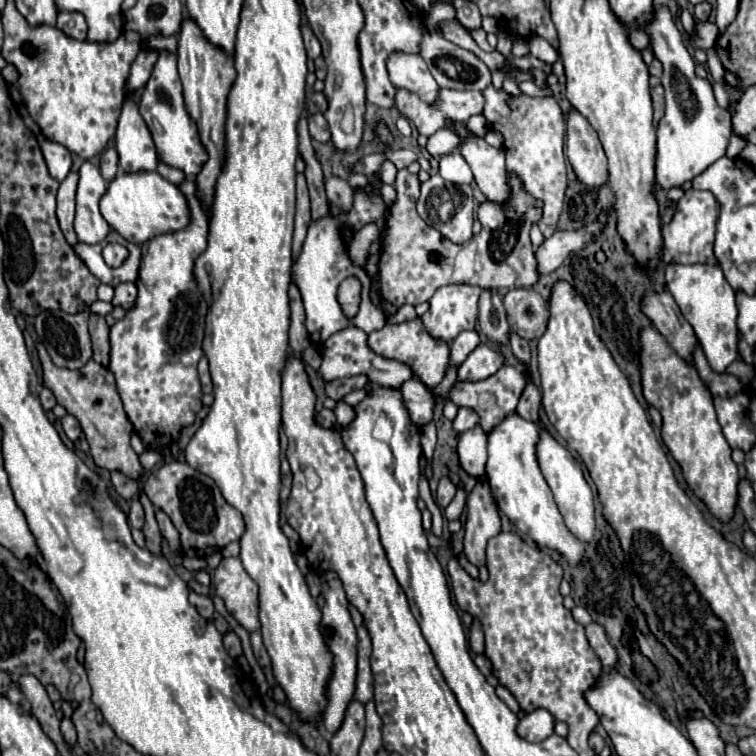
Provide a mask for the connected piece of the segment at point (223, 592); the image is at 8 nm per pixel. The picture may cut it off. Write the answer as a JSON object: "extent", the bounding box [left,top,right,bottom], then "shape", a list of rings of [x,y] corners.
{"extent":[214,558,260,630],"shape":[[[222,558],[214,572],[216,594],[224,600],[228,612],[248,630],[260,630],[258,622],[258,586],[244,570],[240,558]]]}

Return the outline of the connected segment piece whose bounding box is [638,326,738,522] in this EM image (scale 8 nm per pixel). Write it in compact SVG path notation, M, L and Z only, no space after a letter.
M646 326L644 330L640 330L640 358L638 358L638 362L640 362L642 394L644 394L644 398L650 406L660 410L662 420L664 420L664 424L662 424L664 444L668 446L674 460L680 464L682 474L684 474L688 486L694 490L694 494L708 506L708 510L716 518L720 518L722 522L728 522L734 514L736 496L738 496L738 468L730 458L732 448L728 446L728 442L726 442L726 438L720 430L720 424L716 420L716 410L714 410L714 404L712 404L712 392L702 382L696 368L692 364L688 364L686 360L682 360L672 350L668 340L654 326Z

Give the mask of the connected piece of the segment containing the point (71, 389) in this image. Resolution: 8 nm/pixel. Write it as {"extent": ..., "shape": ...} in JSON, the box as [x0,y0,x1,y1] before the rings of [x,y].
{"extent":[36,344,144,480],"shape":[[[36,344],[36,350],[38,350],[40,362],[42,362],[42,370],[44,370],[44,386],[50,388],[52,394],[56,396],[58,404],[64,406],[66,412],[72,414],[80,422],[84,436],[90,444],[90,454],[92,454],[94,462],[100,468],[106,468],[110,472],[118,470],[132,480],[138,480],[140,476],[144,476],[144,468],[140,466],[140,458],[130,446],[130,436],[132,436],[134,428],[132,428],[132,422],[128,420],[128,416],[122,408],[122,402],[120,402],[120,396],[116,390],[114,374],[108,368],[96,364],[94,360],[90,360],[78,372],[58,368],[50,360],[50,356],[42,344]]]}

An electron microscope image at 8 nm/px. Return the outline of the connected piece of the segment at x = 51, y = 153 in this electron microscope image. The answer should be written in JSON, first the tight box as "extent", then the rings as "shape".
{"extent":[40,136,72,182],"shape":[[[40,136],[40,148],[42,148],[42,154],[46,158],[48,172],[52,174],[52,178],[56,178],[58,182],[62,182],[68,176],[70,166],[72,166],[70,152],[62,144],[50,142],[44,136]]]}

